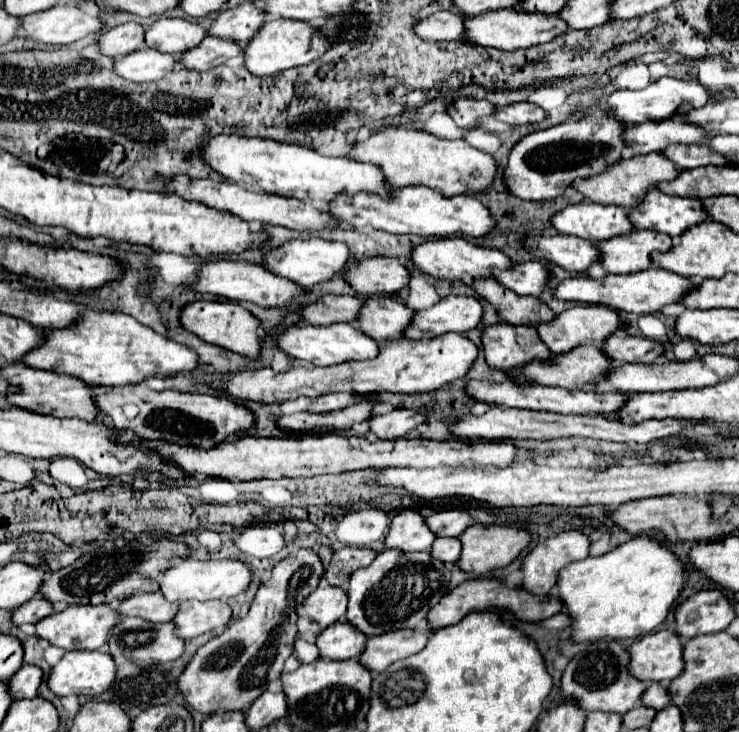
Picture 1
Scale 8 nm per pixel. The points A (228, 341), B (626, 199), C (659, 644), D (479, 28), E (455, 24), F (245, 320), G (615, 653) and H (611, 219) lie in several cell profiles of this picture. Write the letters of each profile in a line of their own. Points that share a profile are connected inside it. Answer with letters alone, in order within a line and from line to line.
A F
B
C
D
E
G
H

